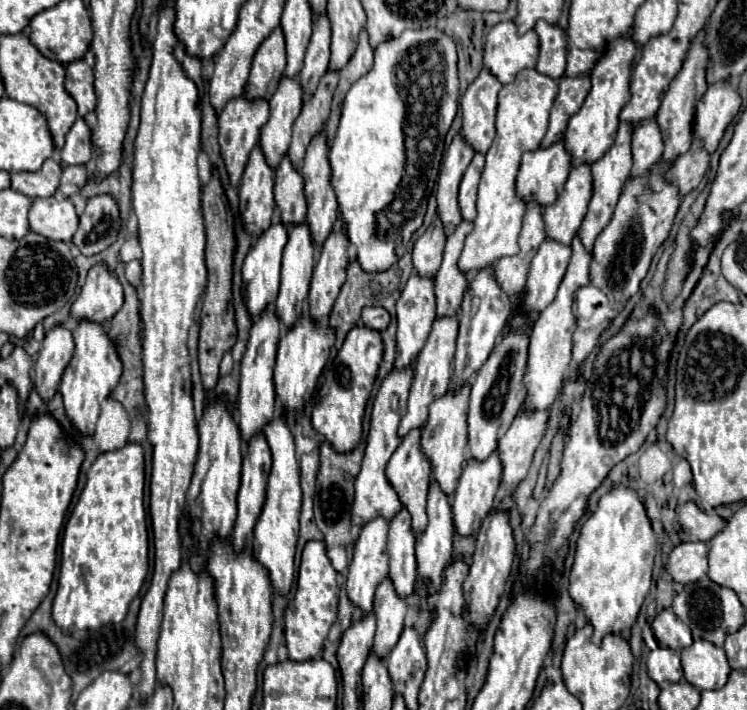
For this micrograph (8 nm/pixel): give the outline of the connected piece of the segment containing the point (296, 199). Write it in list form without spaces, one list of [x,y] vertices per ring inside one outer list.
[[[283,157],[283,161],[277,167],[273,195],[279,209],[277,215],[283,225],[289,227],[289,225],[305,223],[307,203],[303,195],[303,179],[299,171],[291,165],[289,157]]]

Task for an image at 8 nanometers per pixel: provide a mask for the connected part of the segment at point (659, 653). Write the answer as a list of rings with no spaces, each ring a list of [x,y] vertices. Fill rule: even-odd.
[[[665,647],[651,651],[647,657],[647,671],[655,683],[663,683],[663,681],[677,683],[683,677],[681,651],[665,649]]]

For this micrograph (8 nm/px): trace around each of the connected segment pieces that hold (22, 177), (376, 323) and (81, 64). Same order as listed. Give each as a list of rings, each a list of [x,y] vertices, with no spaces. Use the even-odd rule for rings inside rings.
[[[47,159],[39,171],[33,173],[13,173],[11,175],[11,189],[33,197],[51,197],[59,187],[61,165],[55,159]]]
[[[365,307],[363,315],[361,315],[361,321],[367,327],[371,327],[371,329],[383,331],[383,329],[387,329],[391,317],[389,317],[389,313],[387,313],[385,307]]]
[[[83,59],[67,65],[65,89],[75,99],[81,117],[85,117],[89,111],[95,111],[97,95],[93,89],[93,69]]]

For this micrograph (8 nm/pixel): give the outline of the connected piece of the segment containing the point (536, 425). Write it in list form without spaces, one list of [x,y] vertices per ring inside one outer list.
[[[523,409],[501,437],[499,457],[503,463],[503,483],[511,491],[527,475],[533,453],[545,435],[549,415],[549,409]]]

